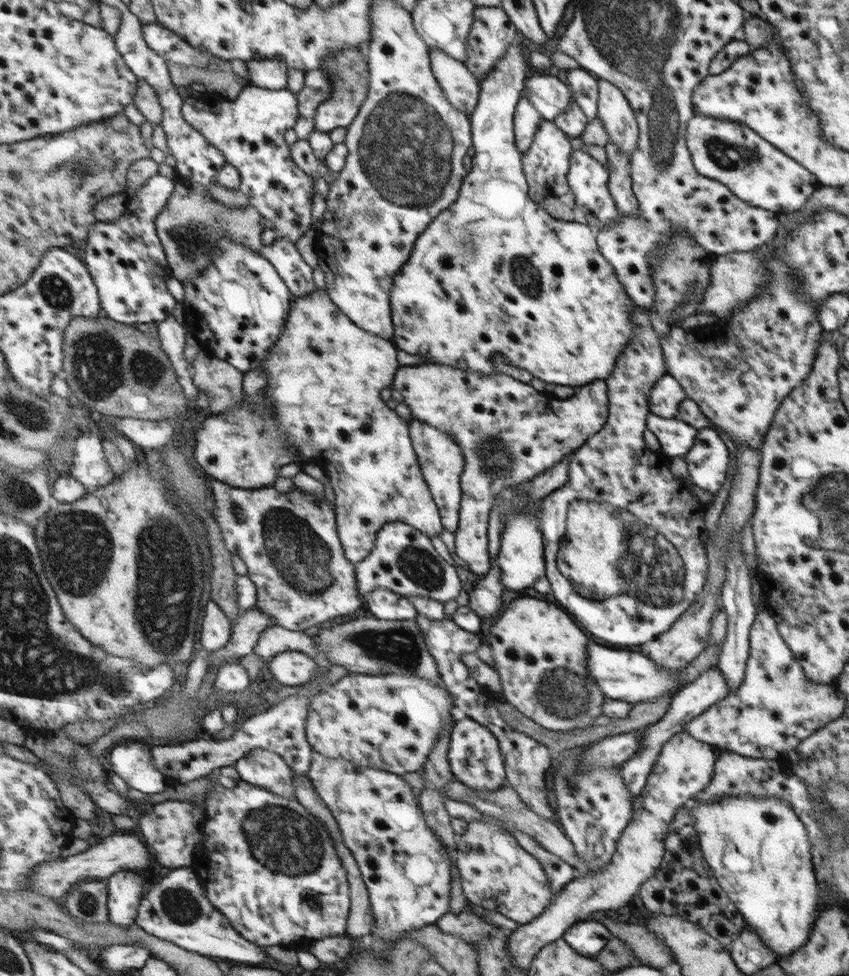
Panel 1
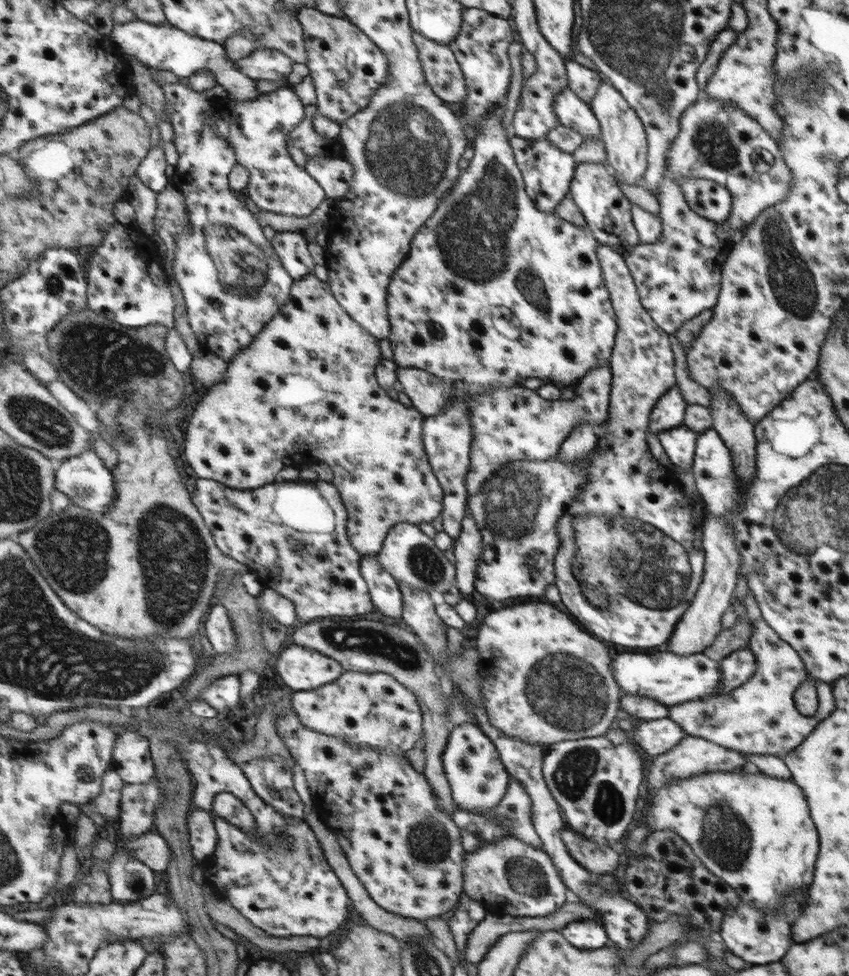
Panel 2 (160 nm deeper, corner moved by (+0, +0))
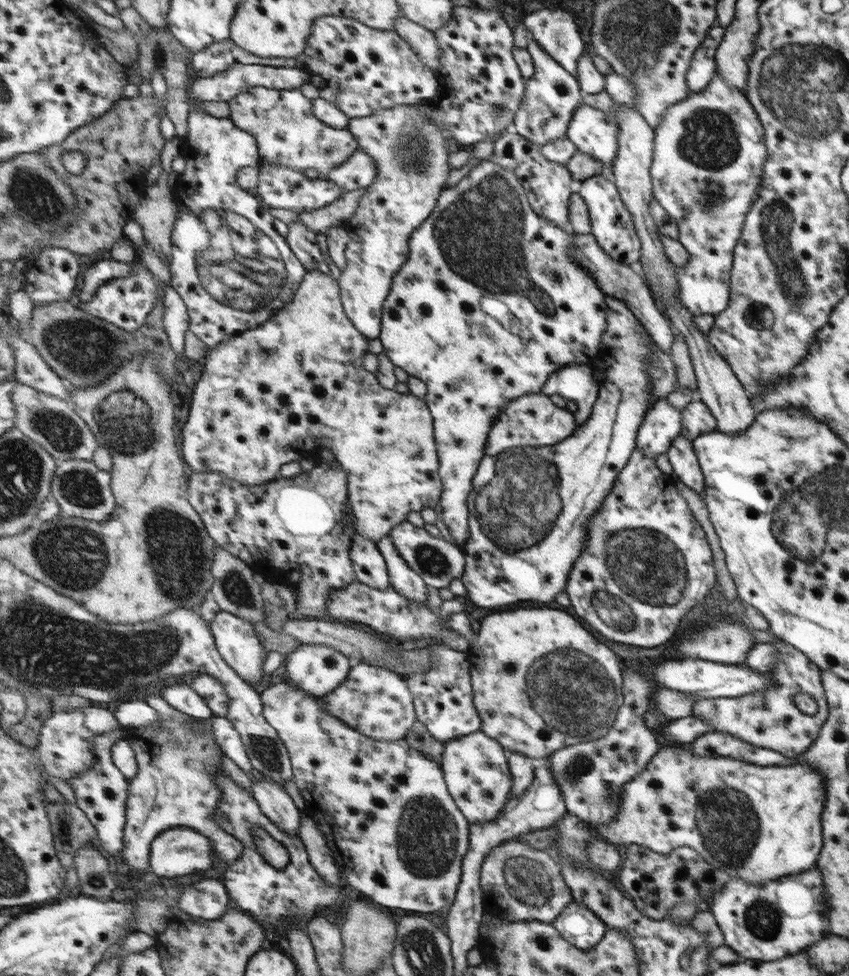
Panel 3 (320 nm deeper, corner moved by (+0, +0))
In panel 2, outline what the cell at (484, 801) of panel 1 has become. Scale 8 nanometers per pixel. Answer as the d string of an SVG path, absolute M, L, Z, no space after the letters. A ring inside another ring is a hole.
M569 828L560 830L560 839L567 852L594 876L614 872L620 861L620 852L607 845L597 844Z

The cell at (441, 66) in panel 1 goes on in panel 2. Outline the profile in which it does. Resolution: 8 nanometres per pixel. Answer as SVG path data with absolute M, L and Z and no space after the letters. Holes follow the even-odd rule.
M415 30L413 40L421 53L421 65L430 87L444 101L462 104L468 97L467 83L450 45L431 40Z

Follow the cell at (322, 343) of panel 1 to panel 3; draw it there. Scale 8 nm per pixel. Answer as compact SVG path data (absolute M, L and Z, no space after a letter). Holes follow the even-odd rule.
M315 269L308 271L308 274L305 275L305 280L303 280L301 286L299 287L299 290L296 292L293 302L285 304L283 310L281 310L281 312L279 312L279 314L275 316L275 320L269 320L269 322L267 322L267 324L263 324L261 328L255 328L255 330L245 331L240 335L229 337L227 340L224 340L223 343L219 343L216 347L210 349L205 360L202 362L203 371L201 374L201 379L194 386L192 393L192 404L190 406L190 415L188 416L188 420L182 429L182 451L184 452L185 460L189 462L189 466L192 472L201 472L203 474L205 474L205 472L219 472L223 474L223 476L231 478L231 480L241 481L243 484L248 485L258 485L277 479L280 476L281 468L284 467L285 464L290 464L291 462L301 463L307 460L316 460L316 454L319 454L322 448L328 448L333 452L335 459L339 461L339 464L343 466L343 470L347 472L347 478L349 478L348 495L349 500L352 502L352 507L354 508L354 515L356 516L355 522L357 522L357 533L361 536L365 536L365 538L371 538L371 540L379 544L381 538L385 538L385 536L391 535L392 530L398 524L404 523L407 520L407 514L409 514L409 512L419 512L424 508L435 508L437 504L440 504L442 492L444 491L444 483L440 476L440 456L436 442L435 426L433 426L433 414L431 412L431 409L428 408L427 401L421 400L421 398L417 398L417 396L413 396L413 394L411 393L405 395L397 392L396 389L390 390L383 388L383 386L379 384L379 380L377 380L376 374L374 372L369 372L369 370L367 370L363 366L365 356L371 353L368 343L369 338L364 334L361 334L361 332L357 330L356 325L353 324L353 321L348 317L348 313L344 309L343 300L341 298L341 291L342 288L339 280L335 280L335 278L329 276L328 274L324 274L322 270Z

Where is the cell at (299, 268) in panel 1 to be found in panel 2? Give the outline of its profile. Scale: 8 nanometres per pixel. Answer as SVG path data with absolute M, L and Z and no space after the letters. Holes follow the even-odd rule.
M281 231L272 239L274 249L296 281L313 273L317 266L309 252L309 242L305 237L300 231Z

